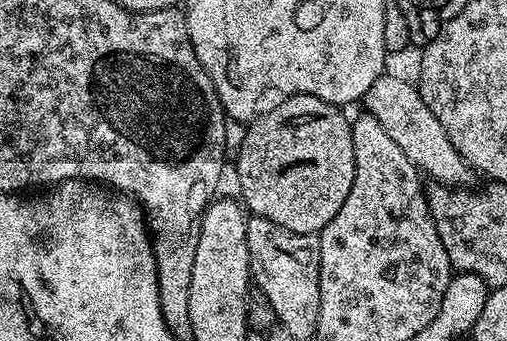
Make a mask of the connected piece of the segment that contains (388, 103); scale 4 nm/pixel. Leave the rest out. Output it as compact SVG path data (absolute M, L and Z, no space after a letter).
M385 75L377 79L374 87L366 91L362 102L363 108L378 123L382 123L382 128L390 134L390 139L402 147L402 152L410 163L414 163L425 178L431 179L435 184L447 185L449 187L468 187L473 183L474 170L462 159L450 141L450 135L442 128L442 123L434 119L434 111L422 103L422 95L415 84L403 81L400 77Z

